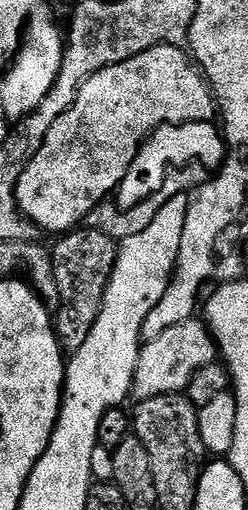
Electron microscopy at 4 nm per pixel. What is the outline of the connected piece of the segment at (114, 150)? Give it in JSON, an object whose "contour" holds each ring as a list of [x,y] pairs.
{"contour":[[[156,45],[115,67],[91,75],[73,95],[71,107],[51,123],[51,131],[27,163],[17,184],[17,207],[38,230],[64,235],[80,226],[85,216],[108,195],[116,194],[143,142],[161,125],[197,125],[212,122],[215,98],[190,54],[179,45]]]}

